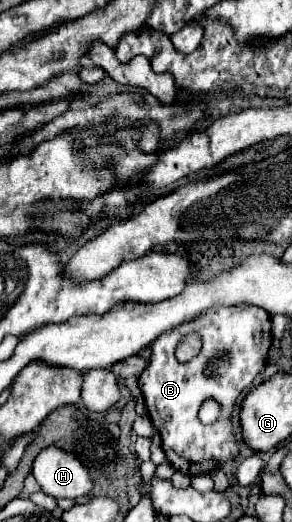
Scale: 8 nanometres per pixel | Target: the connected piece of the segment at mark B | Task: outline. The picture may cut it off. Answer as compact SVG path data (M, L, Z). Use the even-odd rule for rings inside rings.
M219 305L195 321L163 333L151 345L149 365L139 377L139 387L149 417L163 439L163 451L181 473L209 473L219 463L223 465L237 457L239 449L231 431L231 411L241 391L263 371L271 341L271 315L265 309L255 305ZM191 331L201 333L203 349L189 363L179 363L175 359L175 347ZM207 399L221 405L221 415L213 425L203 425L197 417L199 407Z

